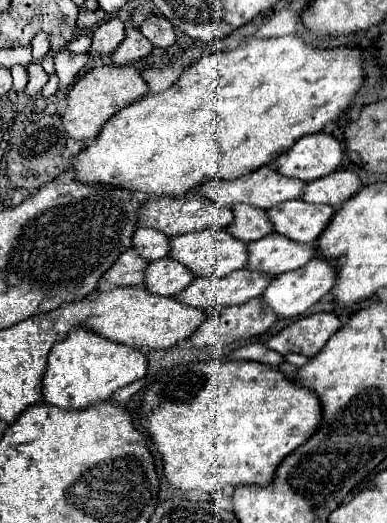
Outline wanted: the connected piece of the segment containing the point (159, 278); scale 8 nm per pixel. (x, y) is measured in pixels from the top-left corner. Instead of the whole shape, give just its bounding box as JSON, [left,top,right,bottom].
[144,257,194,297]

